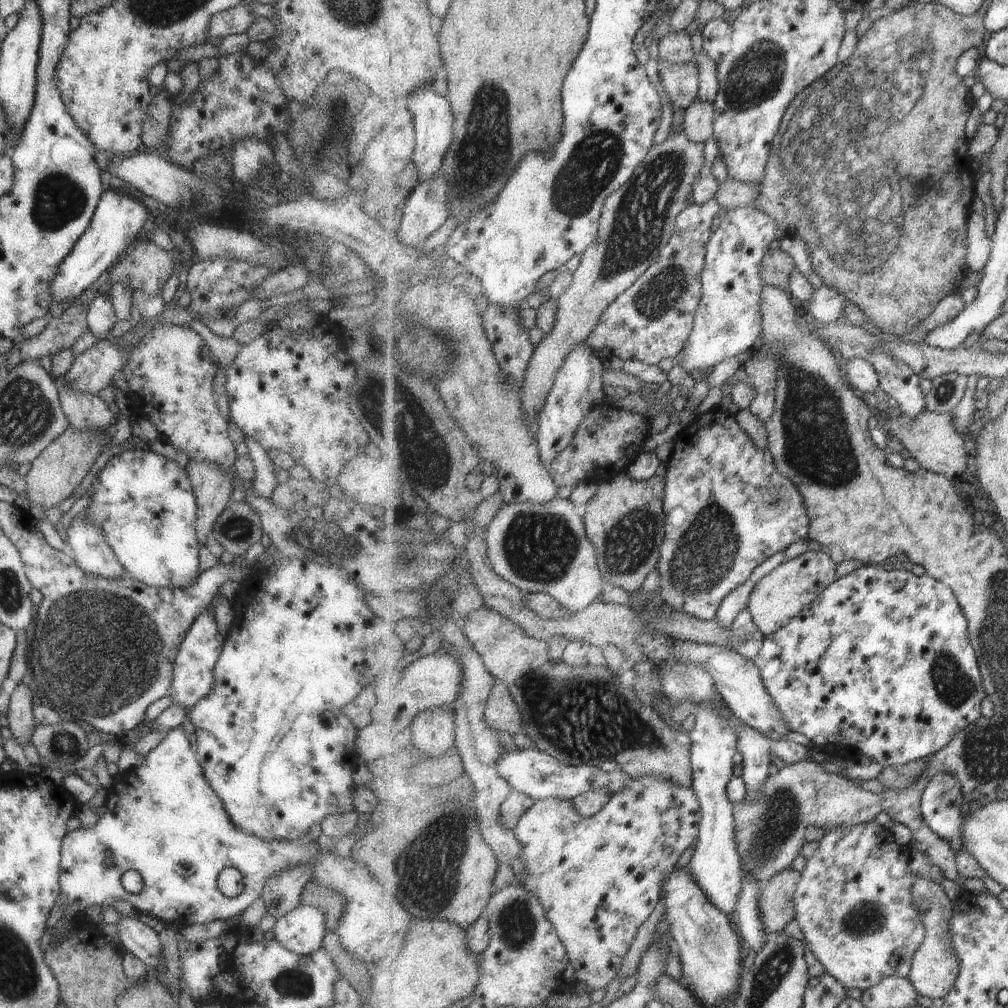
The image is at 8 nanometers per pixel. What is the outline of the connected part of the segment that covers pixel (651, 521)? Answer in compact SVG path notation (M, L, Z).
M663 463L657 474L646 482L631 479L627 472L611 481L601 481L599 488L582 507L586 531L598 548L598 563L607 585L619 586L629 593L642 588L661 560L661 548L666 540L664 510L668 464Z

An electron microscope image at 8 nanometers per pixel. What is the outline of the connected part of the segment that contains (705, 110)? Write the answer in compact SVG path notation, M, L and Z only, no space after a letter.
M698 99L684 117L684 131L694 142L707 143L714 138L715 104Z

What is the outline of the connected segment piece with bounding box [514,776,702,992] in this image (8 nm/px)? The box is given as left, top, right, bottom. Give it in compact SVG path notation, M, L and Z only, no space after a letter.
M641 776L621 790L619 794L614 794L609 800L609 804L601 812L590 817L584 817L574 805L571 799L560 799L559 797L549 797L543 800L535 801L533 807L527 811L519 821L514 830L516 837L522 844L522 858L524 859L524 874L526 880L519 880L519 886L522 886L527 892L532 893L542 902L547 918L555 925L556 931L563 944L566 946L570 961L573 966L575 981L582 981L587 986L588 992L605 988L615 980L615 976L621 970L623 958L627 956L627 950L631 948L639 928L649 920L653 910L657 908L657 902L662 900L663 884L667 879L667 874L671 874L683 856L683 852L698 840L700 832L700 823L702 820L702 804L699 804L699 798L692 788L683 788L667 780L665 776Z

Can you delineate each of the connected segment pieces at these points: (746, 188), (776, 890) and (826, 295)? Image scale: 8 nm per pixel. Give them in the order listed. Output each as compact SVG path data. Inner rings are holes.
M729 178L720 184L716 200L725 211L737 210L737 208L753 206L763 190L762 182L742 182Z
M785 868L763 885L759 907L768 934L781 933L796 919L794 895L801 873Z
M822 285L815 289L815 296L809 304L809 312L812 317L827 324L834 322L837 318L845 318L845 308L847 308L847 298L835 288Z

